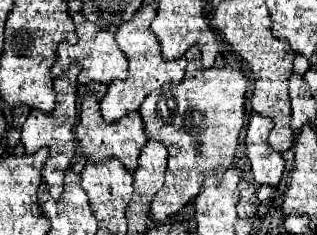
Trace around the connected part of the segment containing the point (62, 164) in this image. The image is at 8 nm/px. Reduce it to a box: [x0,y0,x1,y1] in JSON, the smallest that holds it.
[21,64,81,197]

